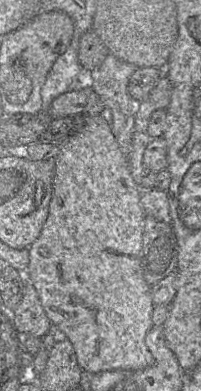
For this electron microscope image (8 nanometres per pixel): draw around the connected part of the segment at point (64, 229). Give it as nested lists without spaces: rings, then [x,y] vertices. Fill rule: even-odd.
[[[101,115],[89,116],[84,127],[62,145],[58,146],[55,156],[55,175],[53,193],[49,204],[49,213],[39,237],[29,247],[29,263],[26,269],[29,282],[34,286],[39,296],[42,308],[51,325],[61,331],[74,348],[76,360],[83,372],[91,374],[113,370],[141,370],[153,363],[153,356],[145,344],[145,337],[152,328],[152,313],[154,304],[151,297],[151,286],[145,281],[141,268],[142,238],[146,214],[140,199],[143,191],[135,183],[127,156],[120,149],[111,131],[110,124]]]

